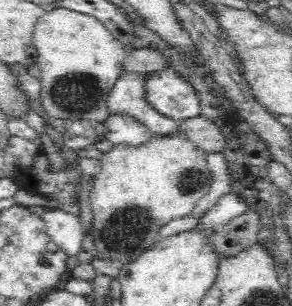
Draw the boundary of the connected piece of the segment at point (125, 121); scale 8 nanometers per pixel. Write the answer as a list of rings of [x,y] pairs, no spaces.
[[[113,116],[107,121],[108,135],[106,139],[114,145],[127,145],[128,147],[140,147],[152,139],[153,135],[146,127],[135,123],[124,116]]]

